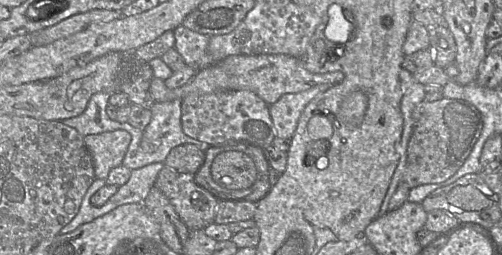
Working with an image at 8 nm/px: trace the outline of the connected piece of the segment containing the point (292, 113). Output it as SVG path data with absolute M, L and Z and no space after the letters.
M319 84L306 91L288 93L269 106L276 137L291 139L305 107L320 93L334 84Z

